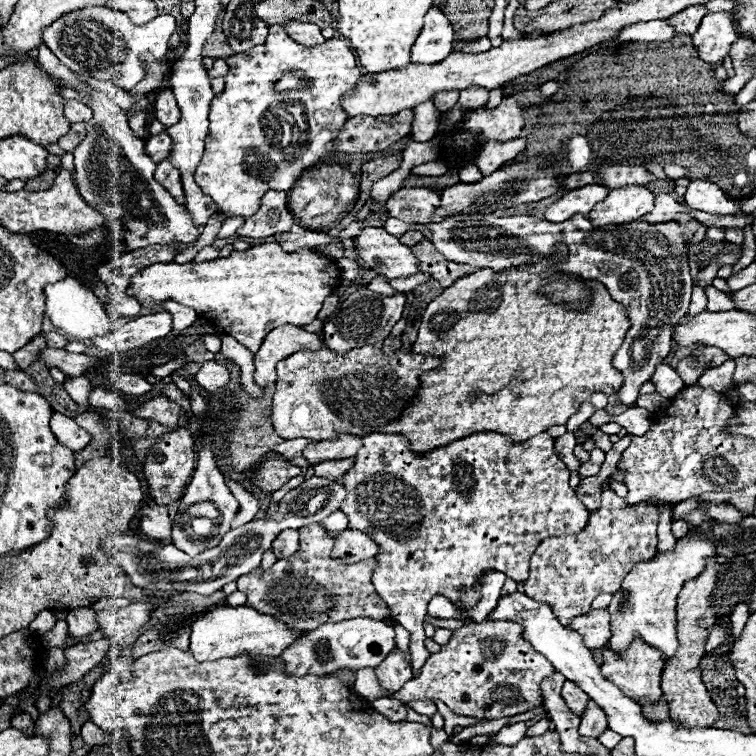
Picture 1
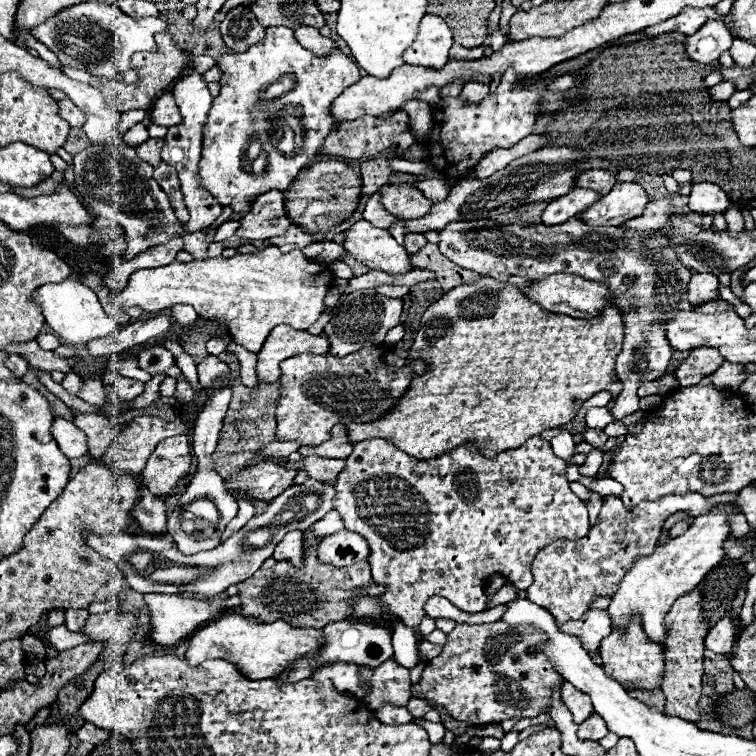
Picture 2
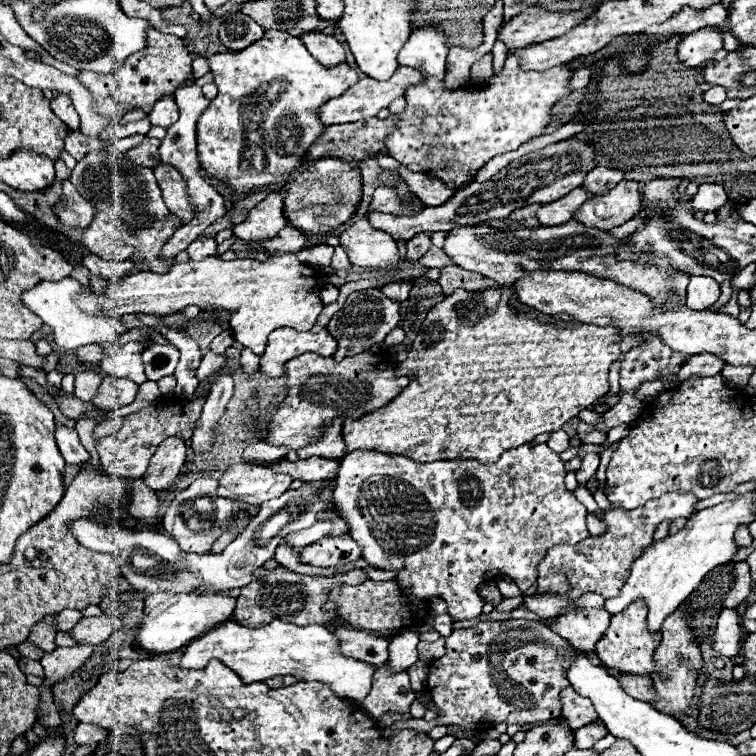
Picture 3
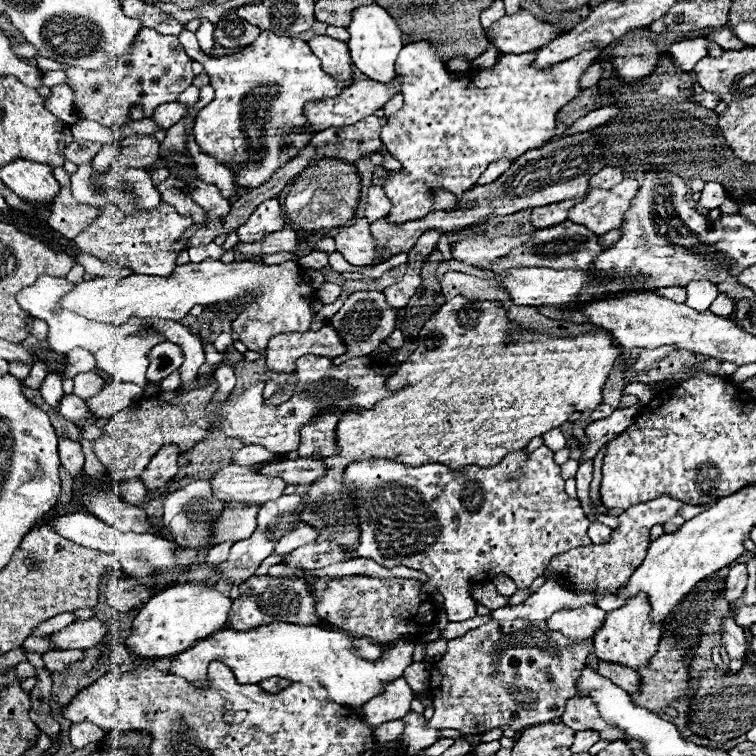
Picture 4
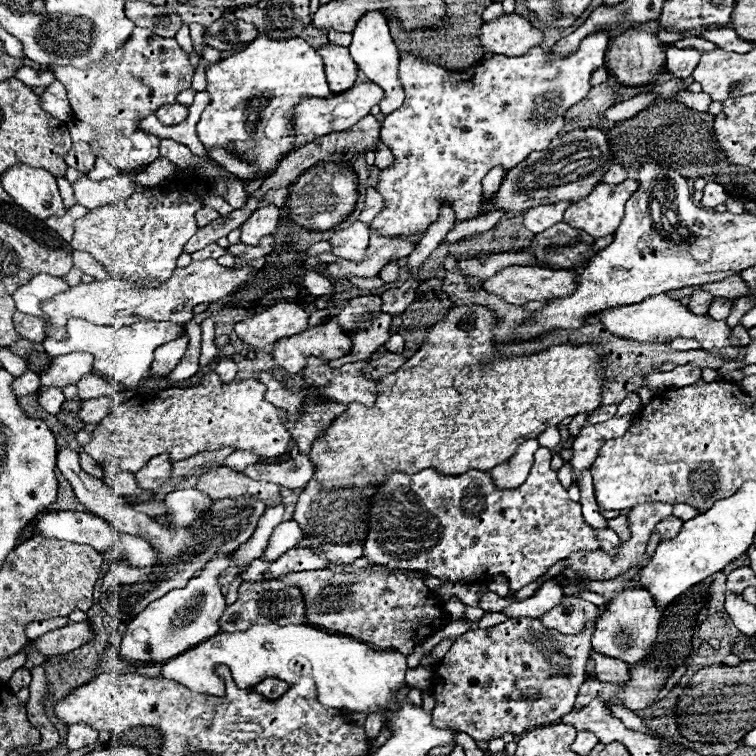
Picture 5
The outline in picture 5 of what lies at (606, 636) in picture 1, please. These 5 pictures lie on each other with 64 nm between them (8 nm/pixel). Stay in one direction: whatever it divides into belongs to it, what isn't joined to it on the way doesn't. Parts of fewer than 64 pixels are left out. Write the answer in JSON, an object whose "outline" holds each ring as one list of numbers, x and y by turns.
{"outline":[[564,596,558,606,540,616,546,628,554,628,560,634,578,634,590,618,596,618,602,610,580,596]]}

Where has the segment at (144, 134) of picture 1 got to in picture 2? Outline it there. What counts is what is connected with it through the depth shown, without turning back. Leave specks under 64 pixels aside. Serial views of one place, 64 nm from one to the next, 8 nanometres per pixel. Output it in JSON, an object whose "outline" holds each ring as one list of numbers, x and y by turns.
{"outline":[[134,124,124,136,124,144,132,144,132,146,140,146,144,140,148,140,148,130,144,124]]}

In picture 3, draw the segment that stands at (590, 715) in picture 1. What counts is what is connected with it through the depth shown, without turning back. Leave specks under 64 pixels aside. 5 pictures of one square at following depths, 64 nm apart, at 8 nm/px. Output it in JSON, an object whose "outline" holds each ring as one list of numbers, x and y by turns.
{"outline":[[588,724,580,730,574,732,576,736,576,748,592,748,600,738,606,736,606,728,604,726,596,726,596,724]]}

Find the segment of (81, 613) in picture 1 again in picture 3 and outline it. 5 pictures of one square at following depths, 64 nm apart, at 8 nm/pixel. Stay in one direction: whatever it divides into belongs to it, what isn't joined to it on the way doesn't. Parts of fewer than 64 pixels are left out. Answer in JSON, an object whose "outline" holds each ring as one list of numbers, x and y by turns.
{"outline":[[64,610,56,616,54,620,54,628,56,630,70,630,78,620,82,618,82,614,78,610]]}

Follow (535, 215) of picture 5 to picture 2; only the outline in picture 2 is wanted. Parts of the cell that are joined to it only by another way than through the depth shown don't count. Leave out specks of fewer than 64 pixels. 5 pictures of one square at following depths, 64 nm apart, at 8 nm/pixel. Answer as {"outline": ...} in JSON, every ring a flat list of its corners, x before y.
{"outline":[[574,188,572,192,568,192,566,196,560,196,556,200,552,200,544,212,542,212,542,224,554,226,554,224,564,224,566,220,570,220,572,216,584,212,588,206,592,206,596,200,600,200,602,194,594,192,594,190,582,190,582,188]]}

